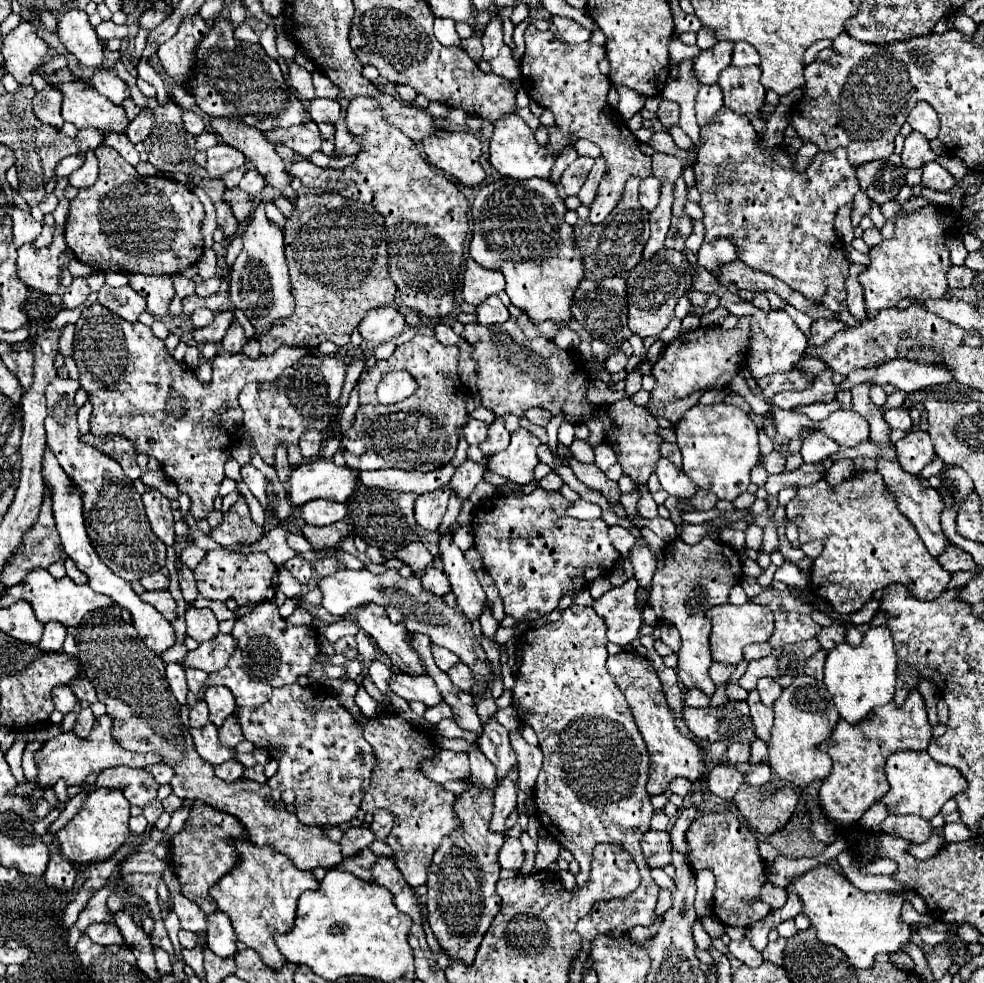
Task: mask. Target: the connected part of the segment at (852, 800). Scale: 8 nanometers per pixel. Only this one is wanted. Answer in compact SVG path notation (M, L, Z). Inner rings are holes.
M912 690L904 706L896 708L894 702L876 708L868 720L860 724L848 724L838 720L832 736L824 742L826 754L832 758L832 772L820 786L820 808L824 816L836 822L840 828L854 826L862 814L882 800L890 790L884 778L884 762L898 750L926 750L932 738L932 726L926 718L924 700L918 690Z

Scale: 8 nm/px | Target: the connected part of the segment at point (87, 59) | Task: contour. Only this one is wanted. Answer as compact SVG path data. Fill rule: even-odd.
M70 10L60 16L58 38L82 66L98 68L104 64L102 42L88 22L88 14L84 10Z

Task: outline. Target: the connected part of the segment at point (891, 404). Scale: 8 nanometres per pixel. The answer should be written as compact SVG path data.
M897 389L893 394L887 397L884 406L880 407L880 411L883 413L886 410L902 406L906 395L906 392Z

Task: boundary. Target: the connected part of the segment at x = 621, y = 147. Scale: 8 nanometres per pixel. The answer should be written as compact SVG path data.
M532 24L526 28L524 40L526 40L526 52L520 60L522 86L524 90L528 90L528 96L536 104L550 108L554 112L556 124L548 128L550 146L554 154L558 156L566 144L586 138L600 146L602 156L608 162L608 172L598 184L598 192L590 206L590 216L588 216L592 224L600 224L620 202L628 176L638 176L638 178L652 176L652 160L650 156L642 154L640 142L628 130L618 110L610 108L606 102L606 94L612 88L612 82L608 80L608 76L604 76L598 70L598 60L606 54L602 46L596 46L592 42L570 46L558 40L550 30L540 32Z

